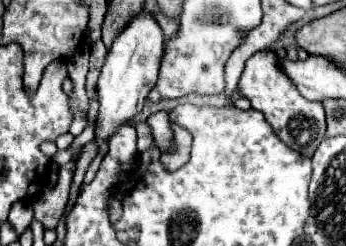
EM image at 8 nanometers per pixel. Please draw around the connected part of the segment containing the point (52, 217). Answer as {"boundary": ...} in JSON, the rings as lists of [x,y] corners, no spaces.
{"boundary":[[[81,146],[71,150],[71,160],[59,168],[59,180],[55,184],[55,188],[51,190],[43,190],[37,200],[33,202],[33,210],[35,210],[35,220],[41,220],[41,224],[49,230],[55,228],[59,218],[65,212],[65,206],[69,202],[69,190],[71,190],[71,182],[73,182],[73,172],[75,172],[75,160],[81,152]]]}

